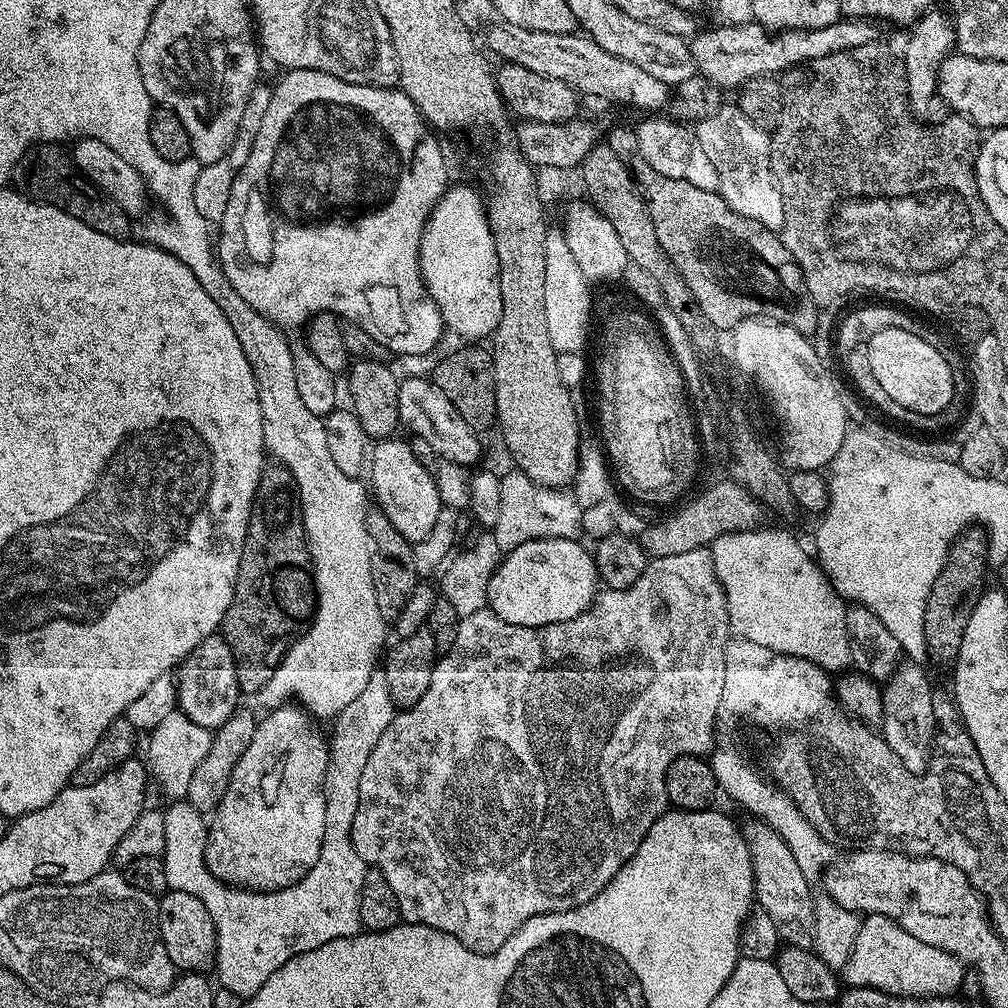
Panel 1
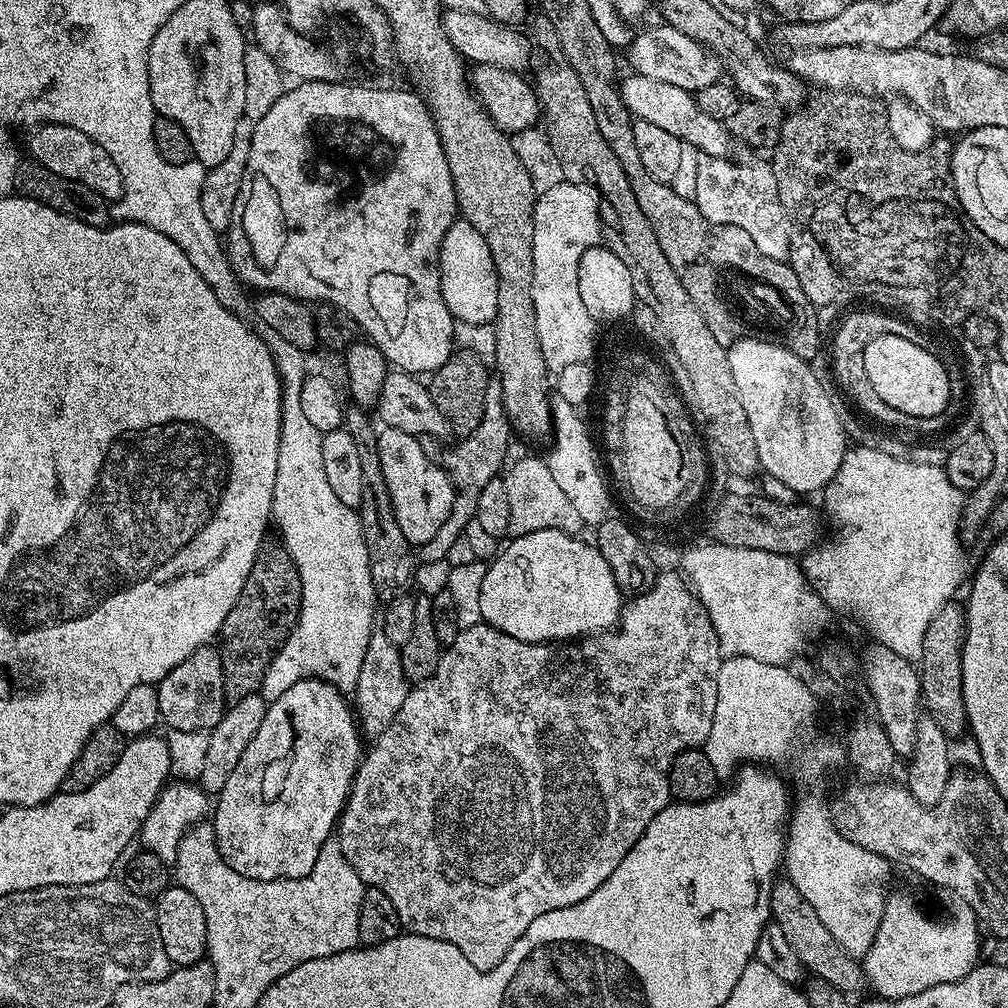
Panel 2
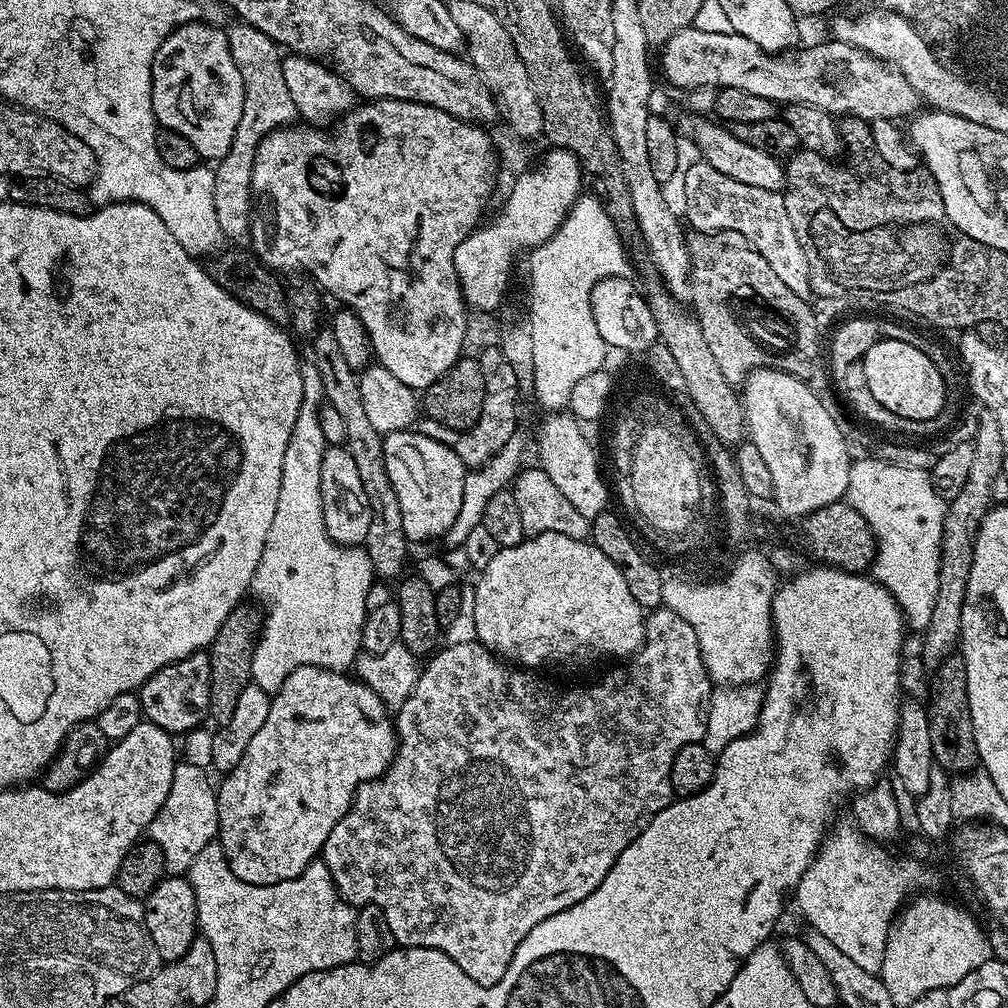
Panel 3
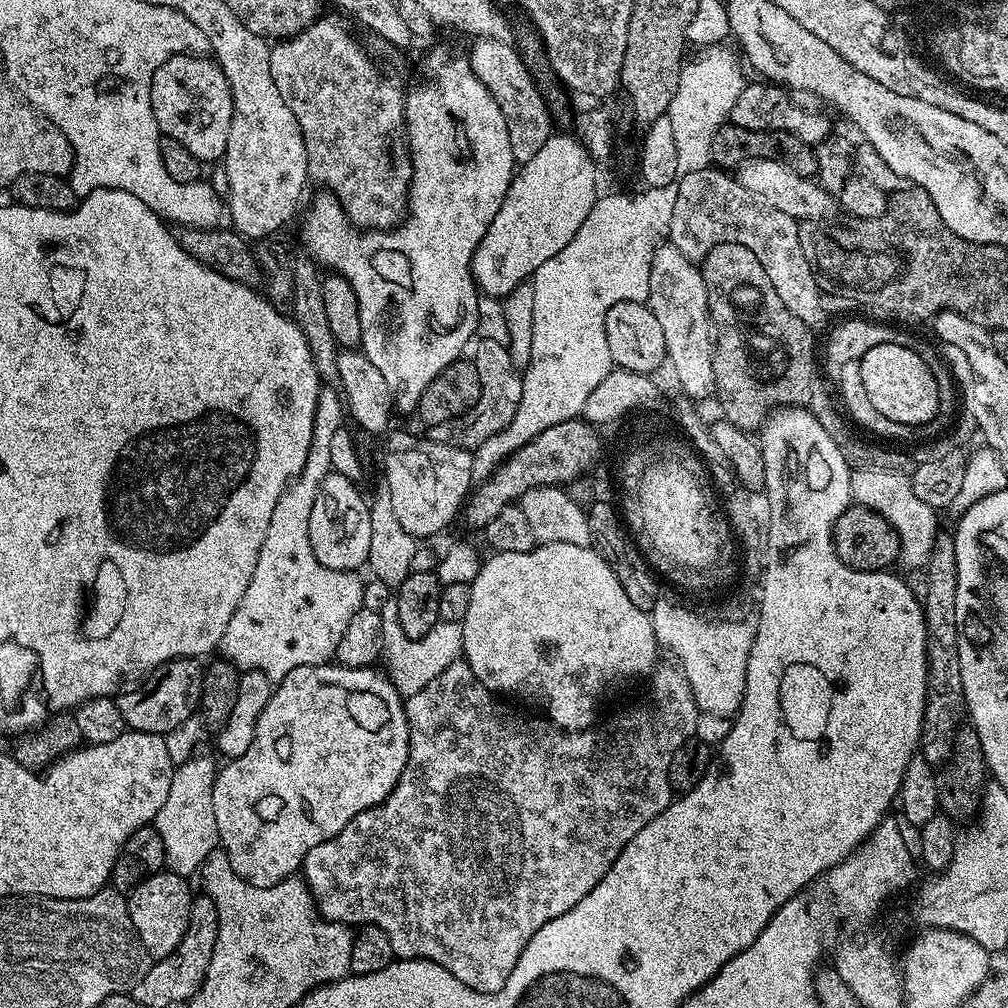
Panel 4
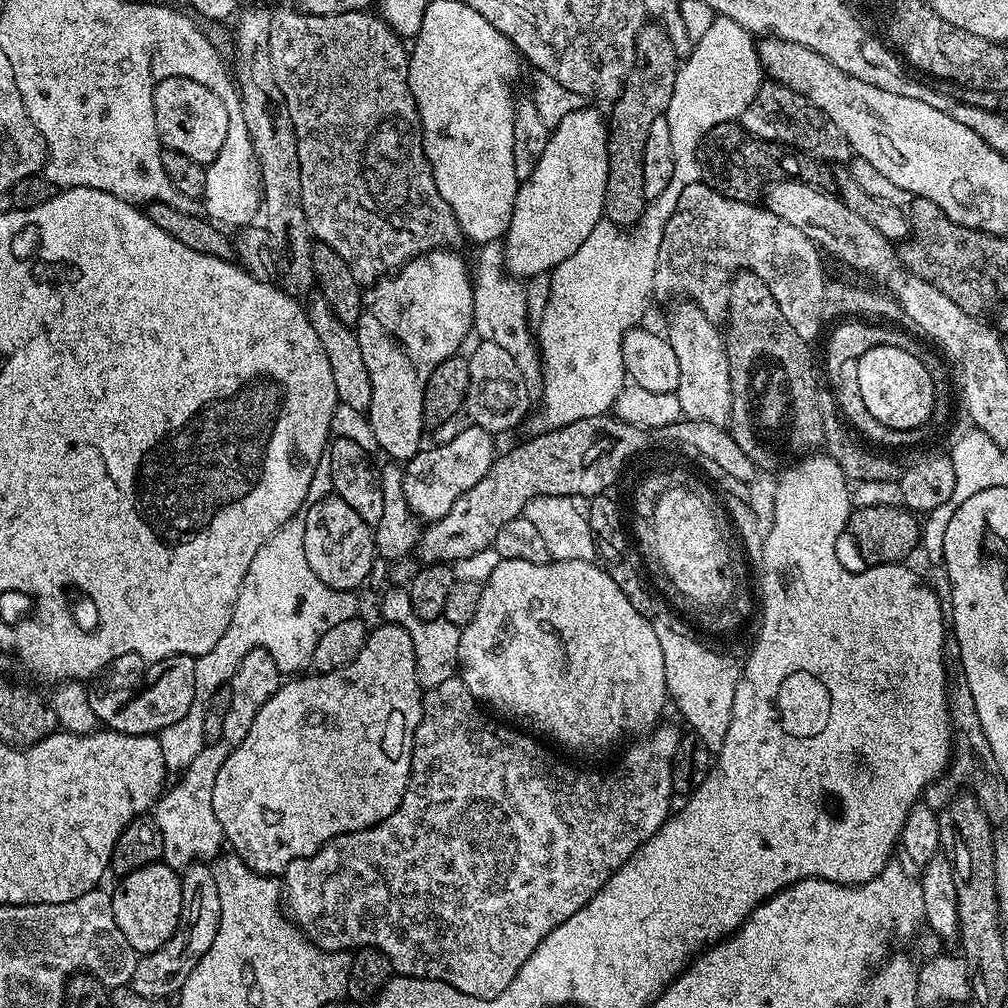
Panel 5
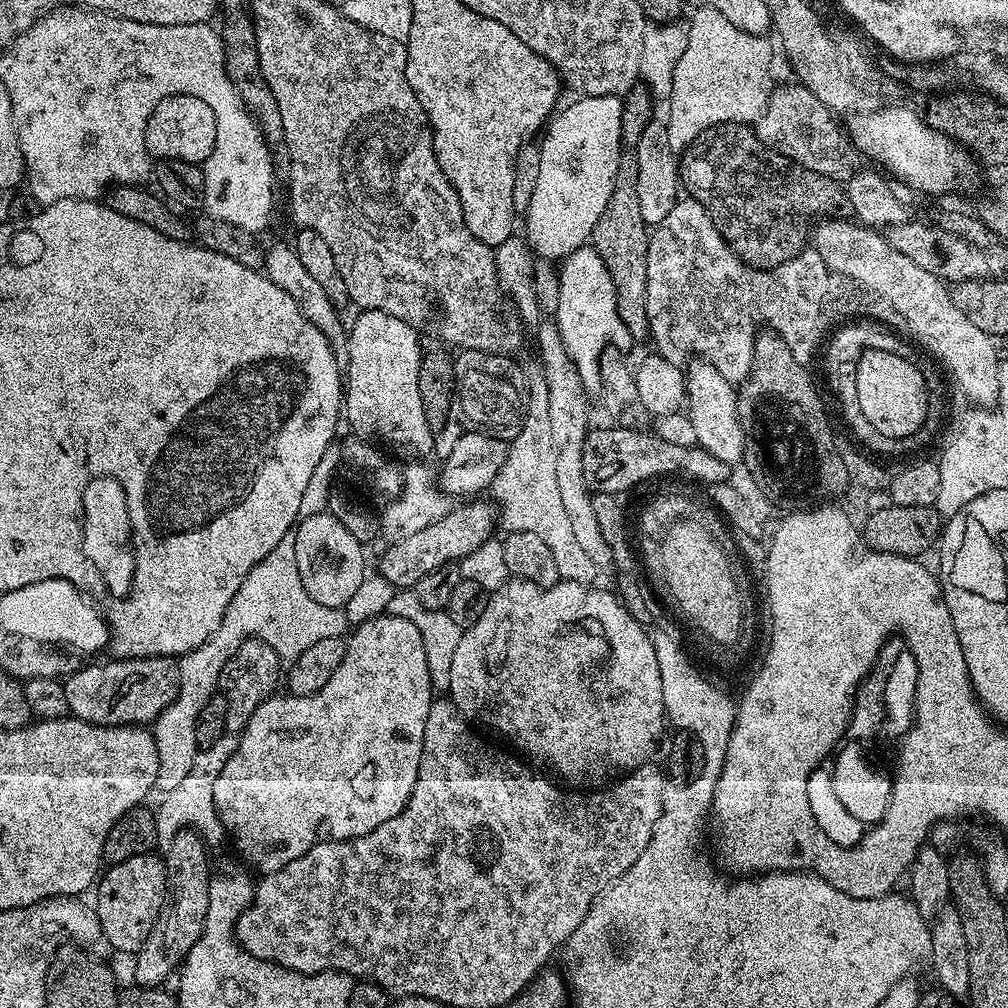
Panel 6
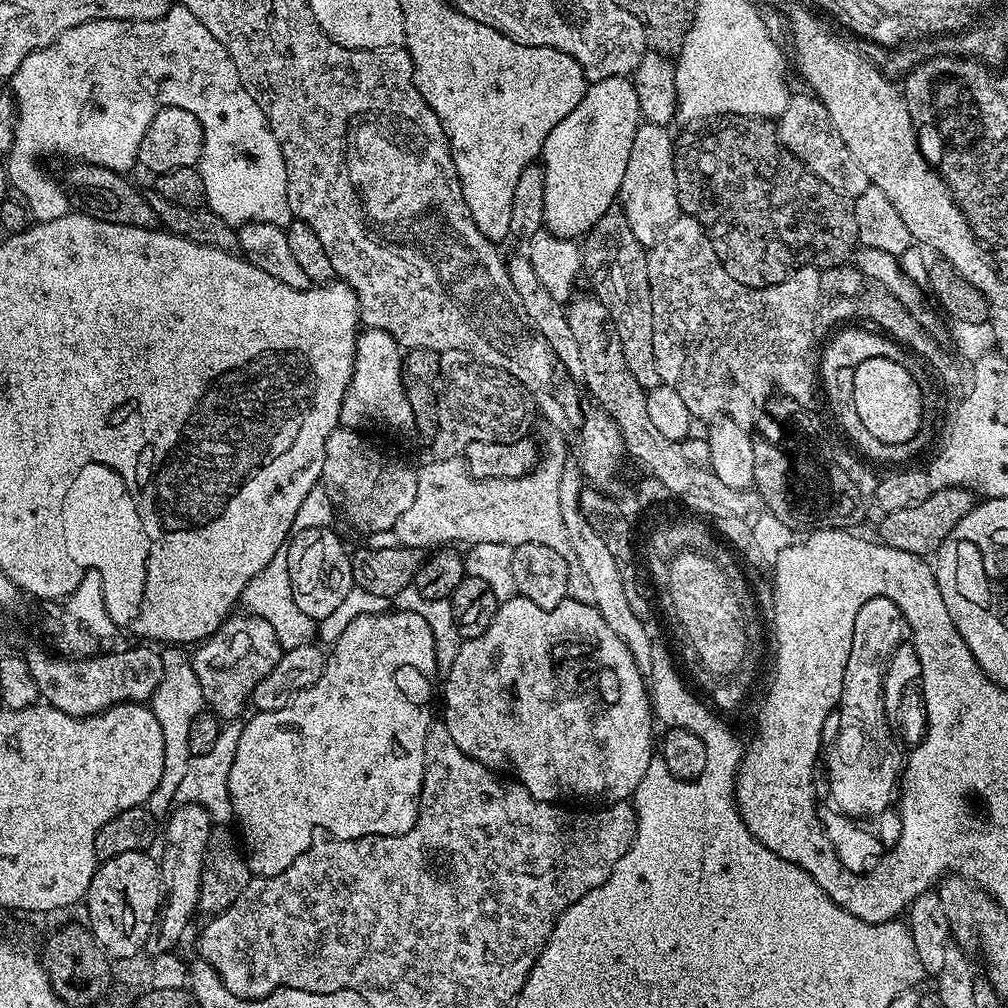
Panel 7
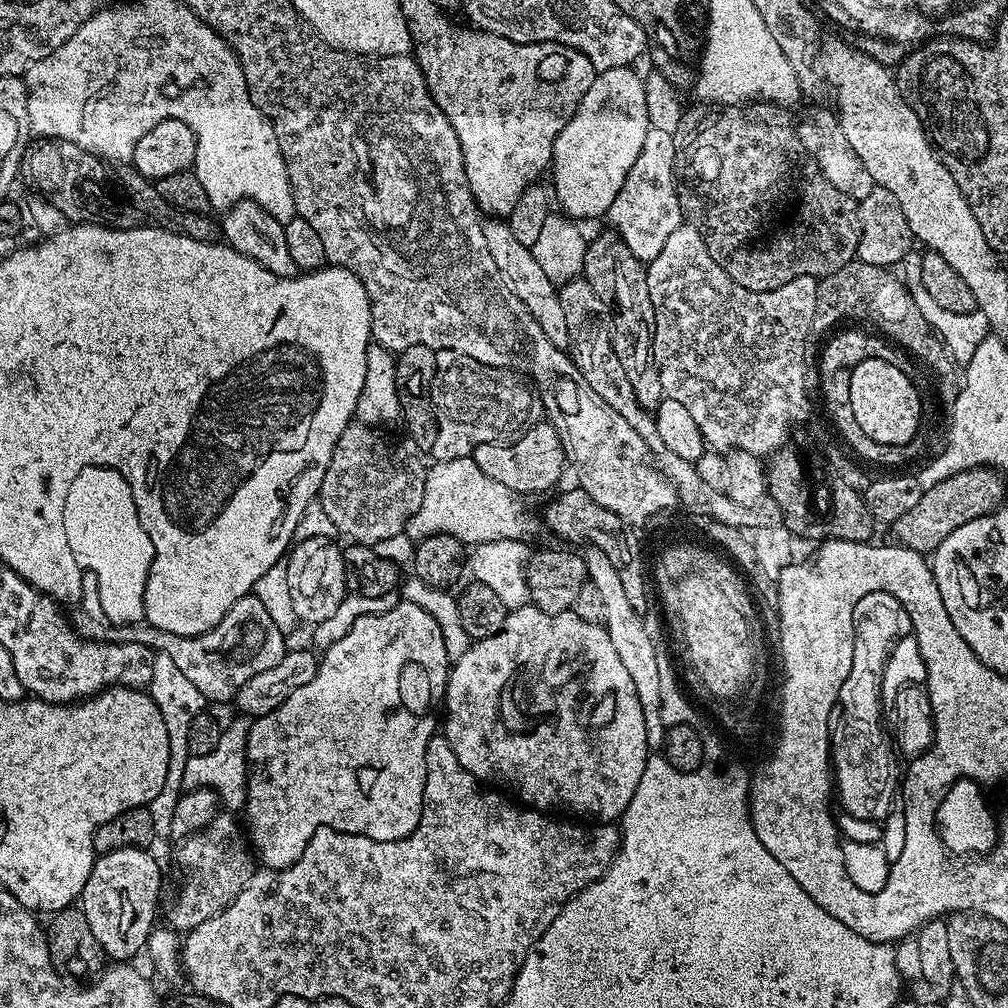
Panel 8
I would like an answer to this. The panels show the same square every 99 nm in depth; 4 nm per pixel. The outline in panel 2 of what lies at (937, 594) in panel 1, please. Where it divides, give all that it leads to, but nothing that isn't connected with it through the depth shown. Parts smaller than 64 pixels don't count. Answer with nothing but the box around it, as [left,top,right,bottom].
[918,602,968,738]

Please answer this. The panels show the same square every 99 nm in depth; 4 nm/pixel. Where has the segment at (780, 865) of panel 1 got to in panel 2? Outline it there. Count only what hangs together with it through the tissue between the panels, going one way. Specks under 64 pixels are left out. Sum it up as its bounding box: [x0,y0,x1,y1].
[771,878,866,994]

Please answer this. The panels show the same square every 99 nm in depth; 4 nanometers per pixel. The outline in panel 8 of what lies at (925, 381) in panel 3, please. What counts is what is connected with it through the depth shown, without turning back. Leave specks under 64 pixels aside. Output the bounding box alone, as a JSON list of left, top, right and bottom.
[850,358,922,443]

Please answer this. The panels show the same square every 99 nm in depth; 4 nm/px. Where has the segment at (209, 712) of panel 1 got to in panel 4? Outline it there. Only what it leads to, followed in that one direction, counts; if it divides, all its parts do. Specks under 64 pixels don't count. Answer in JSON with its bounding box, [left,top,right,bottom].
[115,656,204,736]

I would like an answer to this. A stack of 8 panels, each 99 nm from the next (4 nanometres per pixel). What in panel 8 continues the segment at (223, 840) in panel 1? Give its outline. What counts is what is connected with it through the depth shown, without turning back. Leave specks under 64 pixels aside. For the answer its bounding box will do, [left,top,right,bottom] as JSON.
[242,599,450,870]

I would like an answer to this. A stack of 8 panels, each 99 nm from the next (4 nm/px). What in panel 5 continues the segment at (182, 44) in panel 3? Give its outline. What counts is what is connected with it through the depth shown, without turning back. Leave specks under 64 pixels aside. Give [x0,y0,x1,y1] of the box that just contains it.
[152,76,228,166]

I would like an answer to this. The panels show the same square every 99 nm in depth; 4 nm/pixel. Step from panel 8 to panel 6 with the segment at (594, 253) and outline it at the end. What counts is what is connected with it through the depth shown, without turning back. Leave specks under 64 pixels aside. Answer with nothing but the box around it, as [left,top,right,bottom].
[591,86,654,341]

